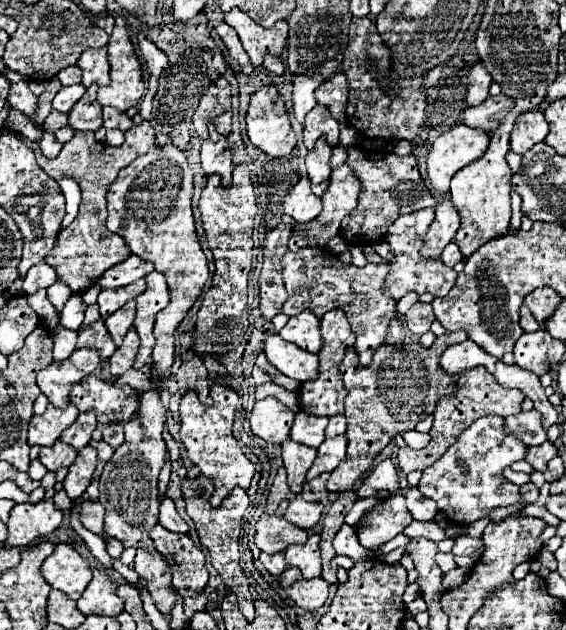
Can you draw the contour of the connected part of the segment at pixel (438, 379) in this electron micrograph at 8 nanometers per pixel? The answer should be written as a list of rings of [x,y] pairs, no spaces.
[[[447,331],[435,339],[431,347],[423,347],[419,341],[399,343],[399,345],[383,345],[375,351],[371,365],[363,367],[359,363],[357,351],[353,347],[347,349],[345,359],[339,365],[343,375],[343,383],[347,387],[345,397],[345,417],[347,417],[347,431],[345,437],[349,441],[347,455],[339,463],[339,467],[331,473],[327,481],[327,489],[335,493],[349,491],[355,481],[373,465],[373,459],[389,445],[399,433],[415,429],[415,425],[435,411],[437,401],[441,395],[453,395],[455,383],[453,375],[447,375],[439,367],[439,355],[445,351],[447,345],[455,345],[467,339],[467,333],[461,331]]]

